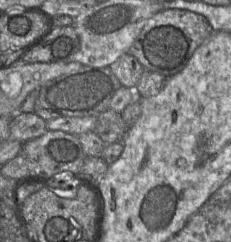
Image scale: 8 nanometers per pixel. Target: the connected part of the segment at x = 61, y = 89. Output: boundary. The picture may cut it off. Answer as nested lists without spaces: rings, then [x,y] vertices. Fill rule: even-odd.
[[[83,65],[75,73],[59,76],[38,89],[34,113],[45,121],[61,117],[98,116],[109,109],[114,93],[122,86],[109,67]]]

